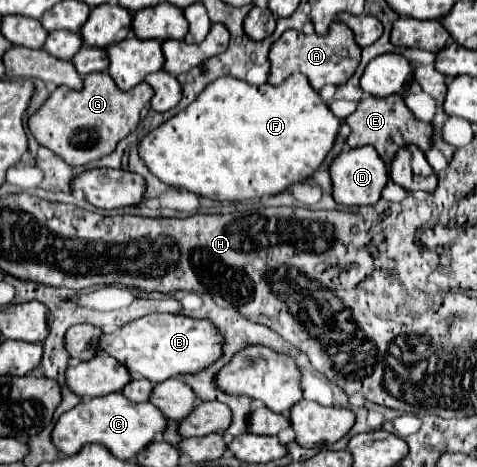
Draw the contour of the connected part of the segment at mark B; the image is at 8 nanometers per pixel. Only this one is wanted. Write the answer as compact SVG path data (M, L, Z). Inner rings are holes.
M151 313L125 323L117 333L101 335L97 349L121 361L121 365L125 365L133 377L145 377L151 383L161 383L169 377L197 373L211 365L221 355L221 341L219 331L205 319L197 321L185 315Z

